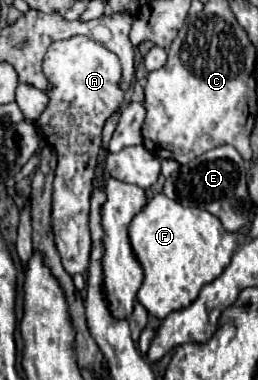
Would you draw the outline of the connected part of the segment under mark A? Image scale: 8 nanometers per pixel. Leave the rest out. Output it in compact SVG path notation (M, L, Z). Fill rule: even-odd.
M71 37L57 41L49 47L43 59L43 75L51 83L47 89L49 105L41 113L37 127L47 137L47 143L57 151L57 169L53 181L53 211L51 225L55 235L55 245L61 255L63 267L69 275L85 273L89 265L91 233L89 233L89 197L91 179L95 177L97 157L101 149L101 129L105 119L123 103L121 83L121 63L115 53L97 45L89 37ZM73 221L77 225L77 253L71 253L65 237L63 223Z

